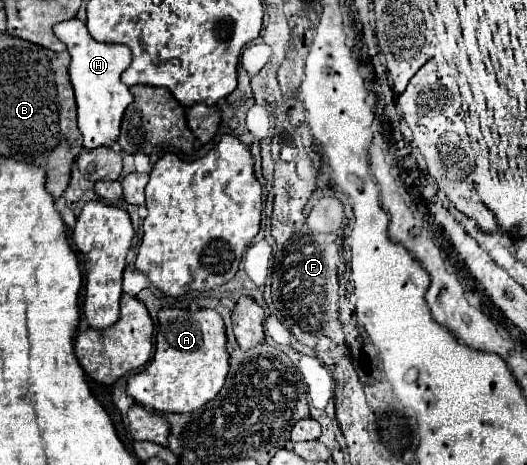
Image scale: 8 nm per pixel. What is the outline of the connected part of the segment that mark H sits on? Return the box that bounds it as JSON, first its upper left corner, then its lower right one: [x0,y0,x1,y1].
[54,18,132,150]

